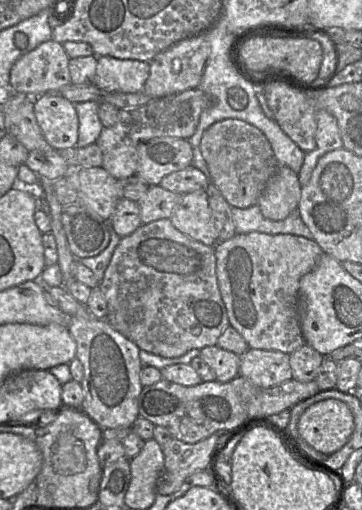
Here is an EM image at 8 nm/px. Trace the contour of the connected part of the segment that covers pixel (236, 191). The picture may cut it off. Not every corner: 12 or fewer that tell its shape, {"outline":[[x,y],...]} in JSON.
{"outline":[[211,125],[200,150],[231,207],[256,205],[280,166],[262,131]]}

